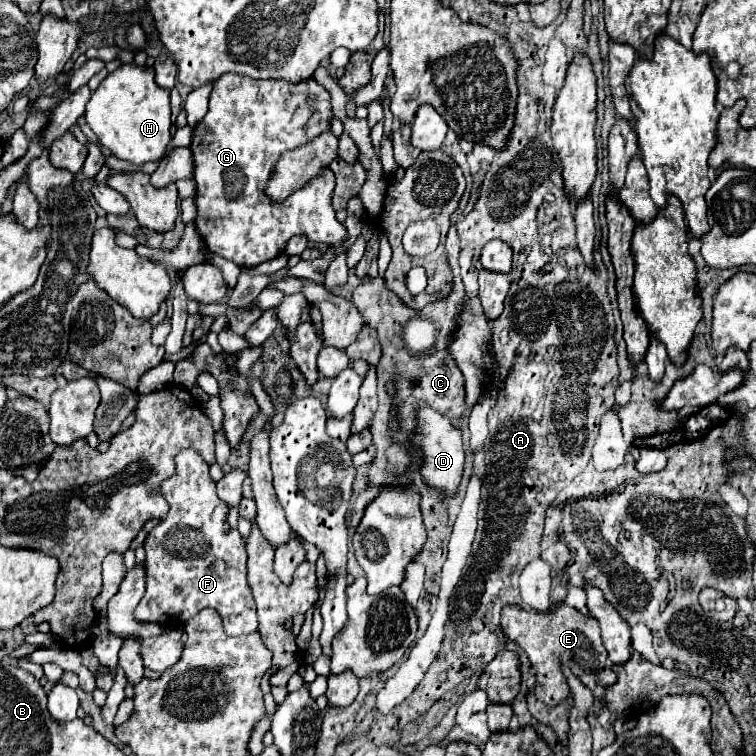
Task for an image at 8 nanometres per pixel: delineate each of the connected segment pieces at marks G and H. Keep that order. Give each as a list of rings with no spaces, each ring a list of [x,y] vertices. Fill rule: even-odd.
[[[224,74],[214,82],[210,110],[194,128],[190,144],[196,166],[198,216],[194,224],[212,254],[248,268],[280,256],[286,242],[296,234],[326,246],[338,246],[348,238],[344,224],[336,220],[330,204],[334,192],[334,174],[330,170],[312,178],[282,204],[268,200],[264,194],[264,186],[280,154],[326,132],[330,120],[330,94],[312,78],[292,84]]]
[[[160,54],[152,66],[122,64],[110,72],[92,92],[86,104],[86,122],[98,136],[98,142],[116,158],[134,164],[146,164],[164,156],[170,142],[170,90],[176,80],[176,62],[168,54]],[[156,70],[156,82],[154,82]]]

